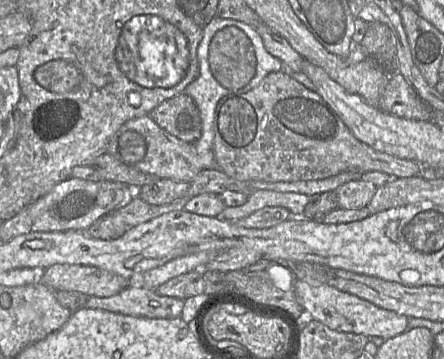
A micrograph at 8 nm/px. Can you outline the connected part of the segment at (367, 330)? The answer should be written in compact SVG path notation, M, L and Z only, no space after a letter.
M295 279L293 288L296 299L303 307L307 317L320 321L330 329L367 337L381 337L385 340L406 331L409 317L380 308L367 300L341 291L333 286L316 286L303 280Z

